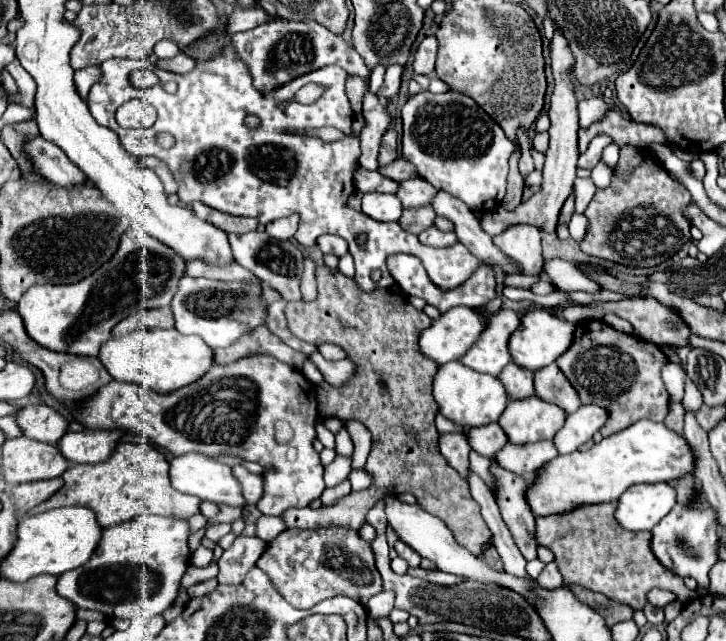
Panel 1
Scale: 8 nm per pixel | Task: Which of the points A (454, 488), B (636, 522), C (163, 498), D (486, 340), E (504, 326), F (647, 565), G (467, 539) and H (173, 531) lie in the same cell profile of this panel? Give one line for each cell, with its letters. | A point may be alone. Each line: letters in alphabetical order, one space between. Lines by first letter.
A G
B
C
D E
F
H

